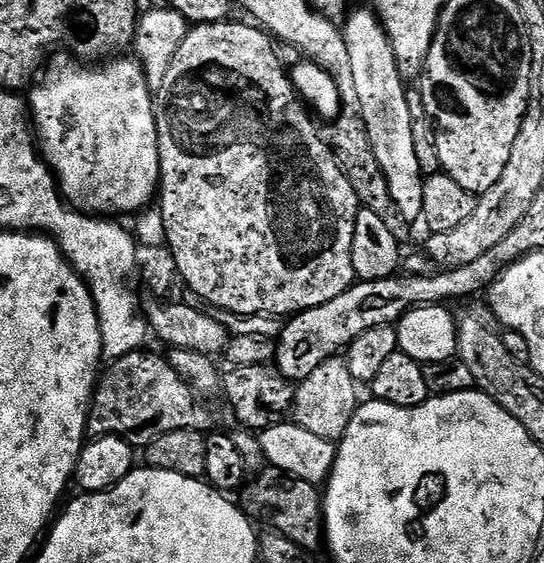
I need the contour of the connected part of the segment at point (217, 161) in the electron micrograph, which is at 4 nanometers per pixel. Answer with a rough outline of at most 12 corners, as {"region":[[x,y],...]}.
{"region":[[260,26],[155,92],[180,282],[292,317],[353,286],[359,204]]}

